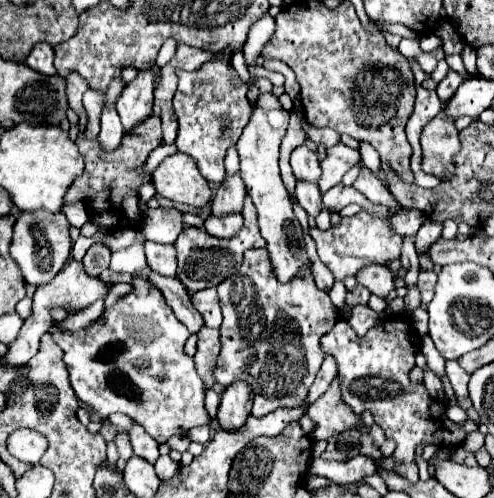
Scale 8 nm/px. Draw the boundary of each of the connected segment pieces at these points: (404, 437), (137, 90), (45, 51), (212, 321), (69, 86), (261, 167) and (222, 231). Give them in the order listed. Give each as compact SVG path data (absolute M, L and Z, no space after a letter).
M388 316L378 326L370 328L366 336L358 336L346 320L338 322L322 340L326 354L332 354L338 362L342 398L356 414L362 414L366 408L372 412L374 422L384 430L386 438L396 442L394 460L384 462L386 468L396 468L406 480L418 482L418 466L414 464L414 452L418 444L440 444L444 448L460 446L466 436L478 430L478 422L452 422L446 414L446 406L434 402L426 386L414 384L410 372L416 366L414 356L420 352L420 336L416 338L416 350L412 344L414 332L412 324L404 316Z
M154 64L146 70L138 70L138 76L130 84L126 84L116 104L124 128L134 128L136 124L140 124L140 120L146 120L148 114L152 112L158 72L160 68Z
M36 44L36 48L32 48L26 64L40 72L40 74L56 74L56 68L54 68L54 48L50 44Z
M204 288L200 292L194 292L192 302L198 308L198 312L204 316L206 326L218 328L222 324L222 312L220 312L220 306L218 306L214 288Z
M76 72L68 74L66 76L66 94L68 94L68 104L74 112L82 114L84 108L82 108L82 94L88 90L88 82Z
M260 94L258 104L252 110L252 118L250 118L248 126L244 128L240 140L236 142L236 148L240 154L240 176L246 184L246 190L250 194L256 210L258 210L260 234L266 240L266 250L270 254L272 272L274 272L276 280L282 284L298 278L300 270L304 266L312 268L312 260L306 254L302 226L292 212L292 202L290 202L290 196L282 184L280 168L278 168L280 142L286 134L288 120L290 120L290 114L280 106L280 102L274 94Z
M210 214L210 216L204 220L204 228L208 230L208 234L222 238L222 236L232 236L232 234L240 232L242 222L244 222L242 214L226 214L224 218Z

